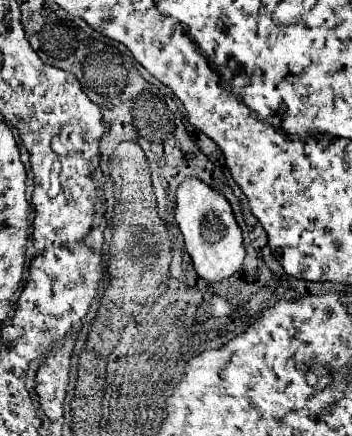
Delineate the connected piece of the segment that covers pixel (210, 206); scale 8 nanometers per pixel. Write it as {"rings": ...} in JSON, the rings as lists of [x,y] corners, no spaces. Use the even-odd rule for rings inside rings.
{"rings":[[[187,177],[177,189],[175,219],[185,239],[185,249],[191,255],[197,275],[209,283],[221,281],[243,269],[243,239],[229,201],[197,177]]]}

